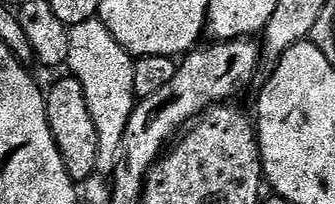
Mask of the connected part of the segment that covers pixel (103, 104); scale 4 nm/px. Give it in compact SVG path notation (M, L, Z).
M100 19L84 21L69 29L67 69L83 87L87 111L91 111L91 119L98 135L97 160L102 166L112 166L120 154L121 140L133 114L133 62L131 54L113 38L109 28Z

